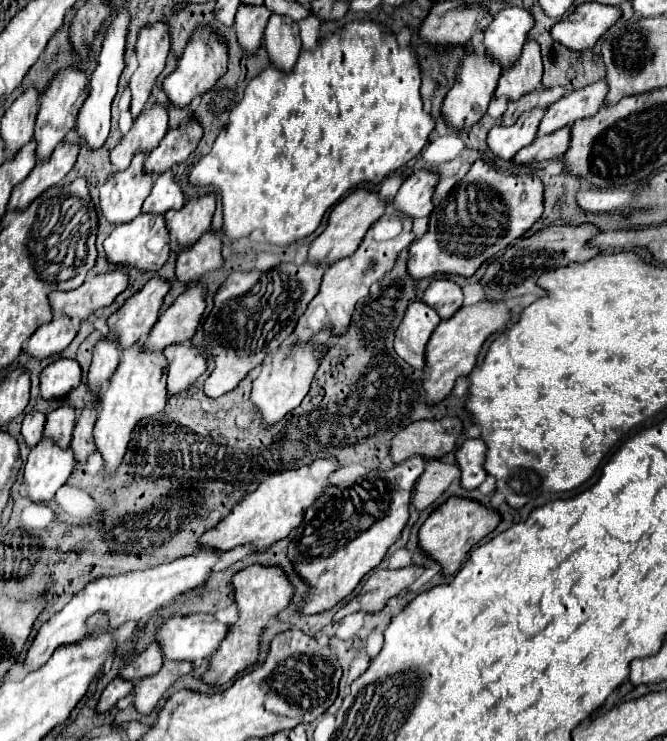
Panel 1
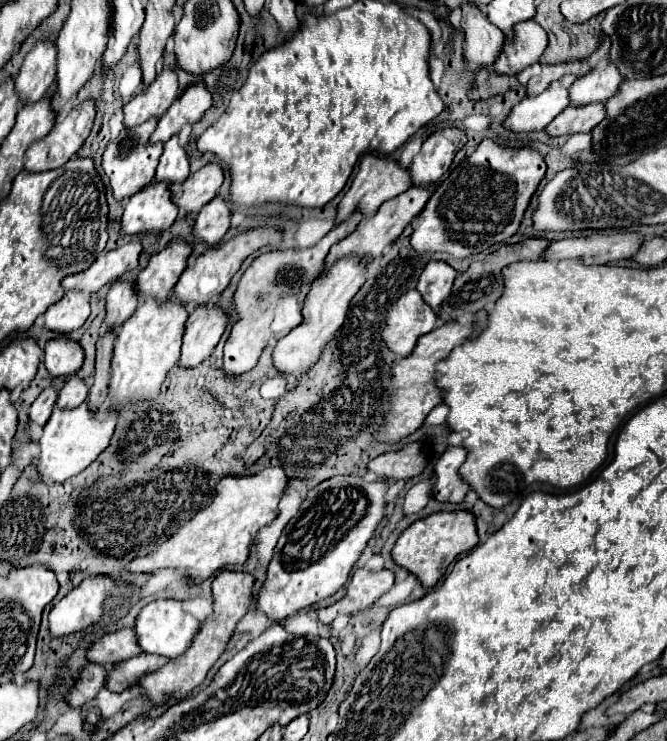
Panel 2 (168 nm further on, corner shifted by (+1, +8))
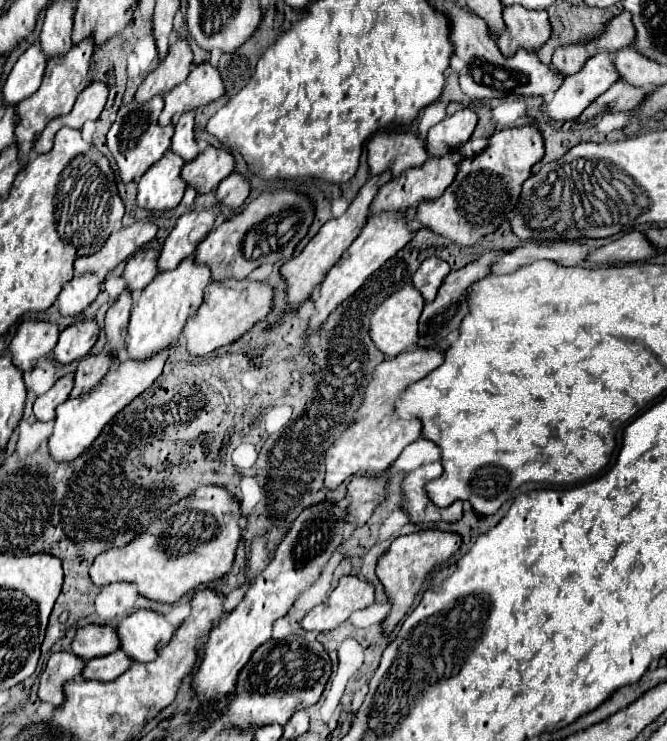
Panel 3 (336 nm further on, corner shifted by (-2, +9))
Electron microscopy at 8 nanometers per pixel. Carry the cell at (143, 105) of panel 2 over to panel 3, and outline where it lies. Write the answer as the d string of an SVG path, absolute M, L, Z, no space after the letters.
M174 38L168 56L156 66L156 70L152 70L144 78L144 82L140 84L140 88L134 94L134 100L148 102L150 98L154 98L158 94L164 96L174 86L178 86L186 80L190 66L192 66L192 50L190 50L188 42Z

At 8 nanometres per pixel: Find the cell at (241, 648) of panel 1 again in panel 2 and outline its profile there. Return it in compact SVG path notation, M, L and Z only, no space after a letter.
M221 571L215 575L211 583L213 593L213 611L211 615L201 623L199 633L195 635L191 647L177 659L169 659L161 669L143 675L139 679L141 695L145 695L153 705L163 705L167 697L173 699L185 699L197 685L205 681L207 671L213 667L213 663L219 659L219 655L225 651L225 645L235 629L235 625L241 621L241 617L247 613L253 593L253 577L249 573L235 573L235 571Z

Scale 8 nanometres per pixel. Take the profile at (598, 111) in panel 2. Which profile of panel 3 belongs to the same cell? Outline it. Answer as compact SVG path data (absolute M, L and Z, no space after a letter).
M614 82L614 86L610 86L610 90L606 90L604 94L600 94L578 118L578 122L588 122L594 120L596 116L604 114L604 112L626 112L636 108L642 98L648 94L648 90L644 88L634 88L630 84L624 82Z

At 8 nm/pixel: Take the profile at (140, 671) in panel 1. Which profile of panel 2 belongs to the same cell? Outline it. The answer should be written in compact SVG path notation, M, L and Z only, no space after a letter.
M119 629L113 633L103 635L101 639L93 641L87 651L87 659L93 663L99 663L103 667L121 663L123 659L129 659L131 655L139 655L139 645L135 643L133 629Z

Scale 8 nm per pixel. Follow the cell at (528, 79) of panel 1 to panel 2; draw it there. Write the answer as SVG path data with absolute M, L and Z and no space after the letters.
M533 19L521 21L513 27L513 39L505 41L503 51L495 59L495 71L503 75L515 75L527 65L537 63L547 47L547 35Z

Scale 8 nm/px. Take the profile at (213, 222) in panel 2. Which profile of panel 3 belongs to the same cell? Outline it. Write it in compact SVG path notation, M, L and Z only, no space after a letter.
M230 174L216 188L218 204L222 204L222 206L226 206L230 210L238 210L244 204L244 200L248 198L248 194L250 194L248 182L242 176L238 176L238 174Z

